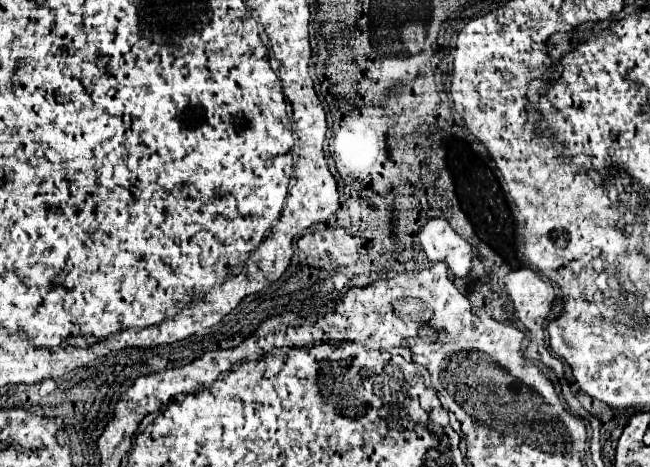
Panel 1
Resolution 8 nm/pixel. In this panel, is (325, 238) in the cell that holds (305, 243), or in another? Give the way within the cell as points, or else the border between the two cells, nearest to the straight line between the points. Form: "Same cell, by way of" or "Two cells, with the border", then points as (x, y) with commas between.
Same cell, by way of (329, 243), (328, 236)

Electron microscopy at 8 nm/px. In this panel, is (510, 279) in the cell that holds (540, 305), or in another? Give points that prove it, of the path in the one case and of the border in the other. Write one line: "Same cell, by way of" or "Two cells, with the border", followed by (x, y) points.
Same cell, by way of (527, 297)

